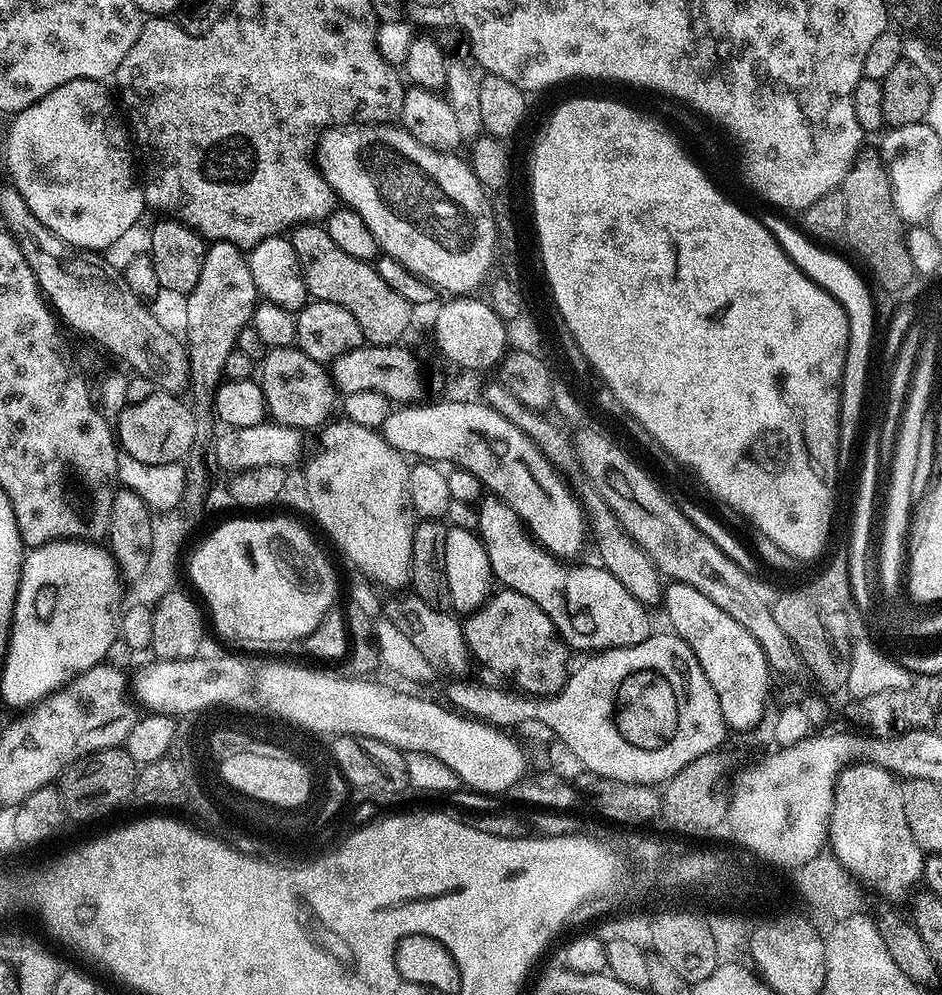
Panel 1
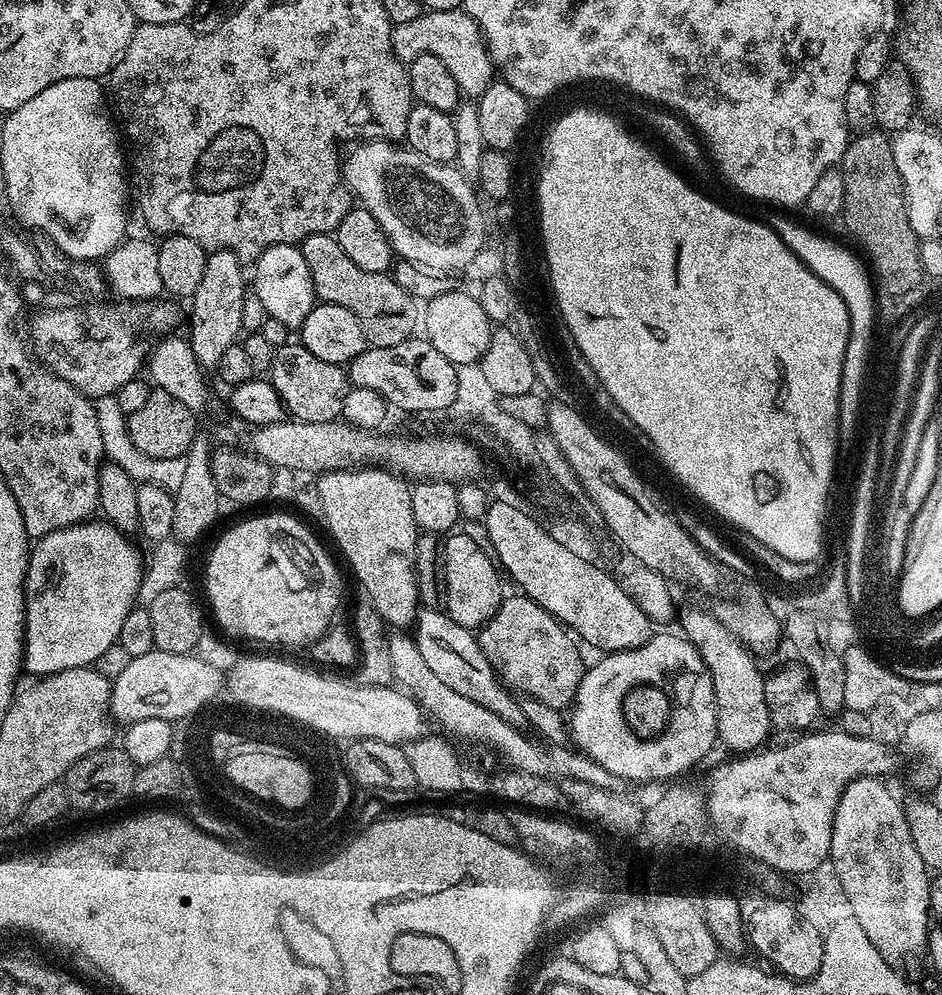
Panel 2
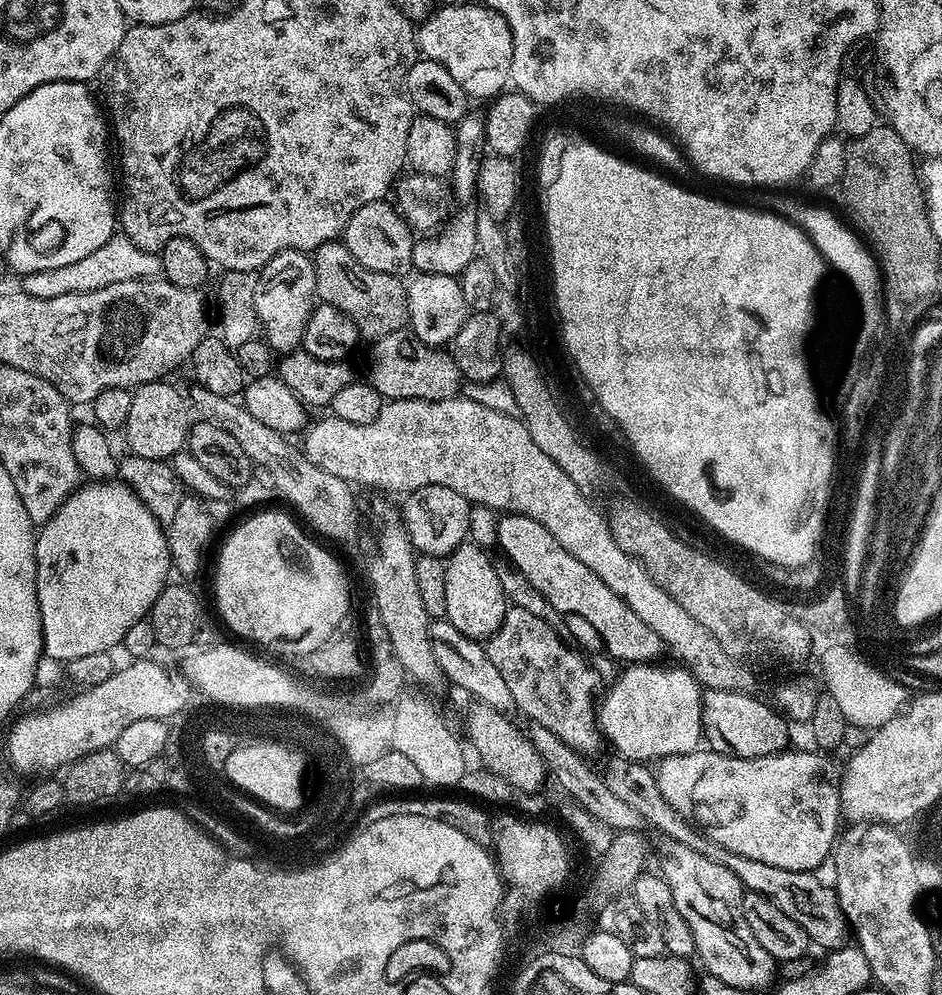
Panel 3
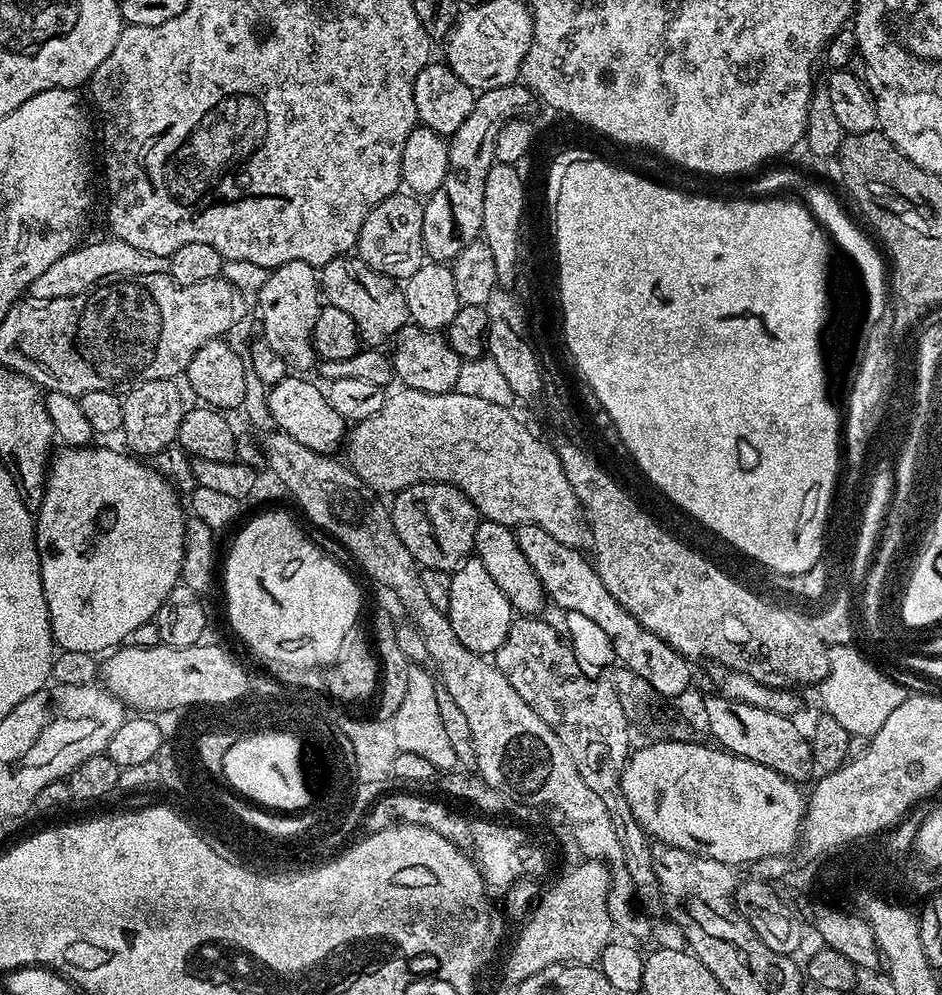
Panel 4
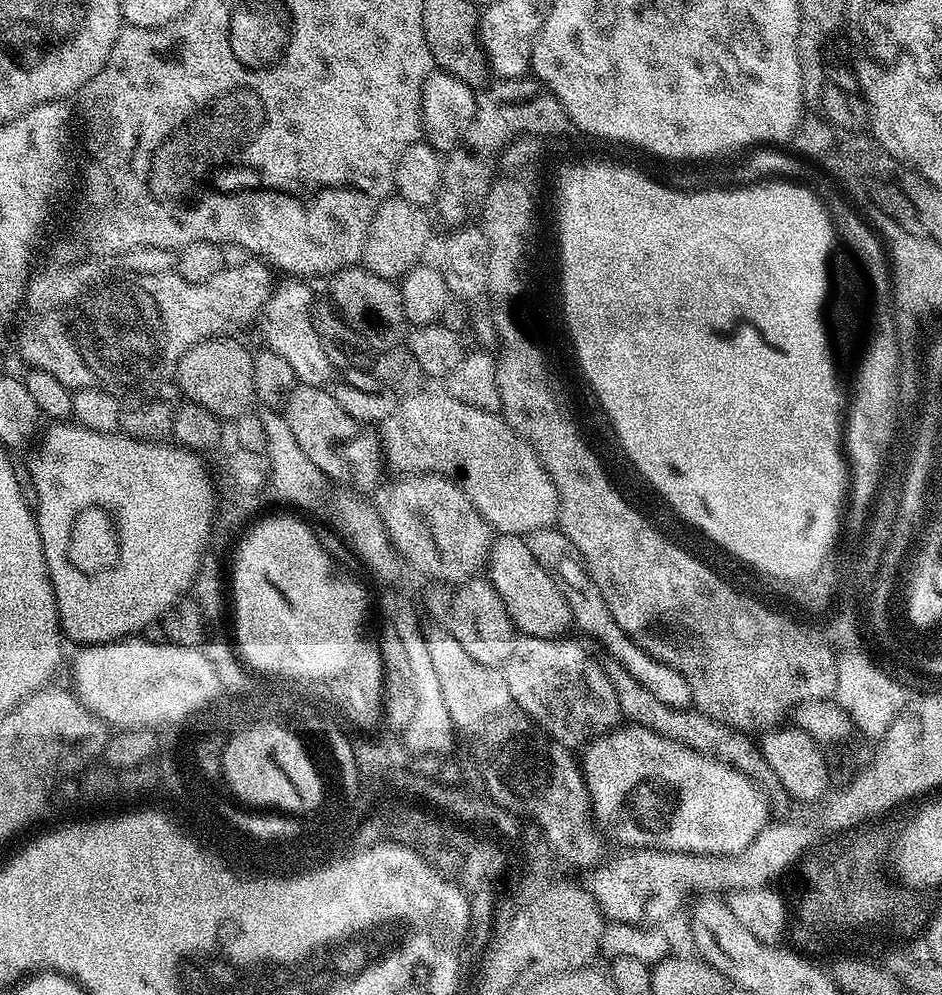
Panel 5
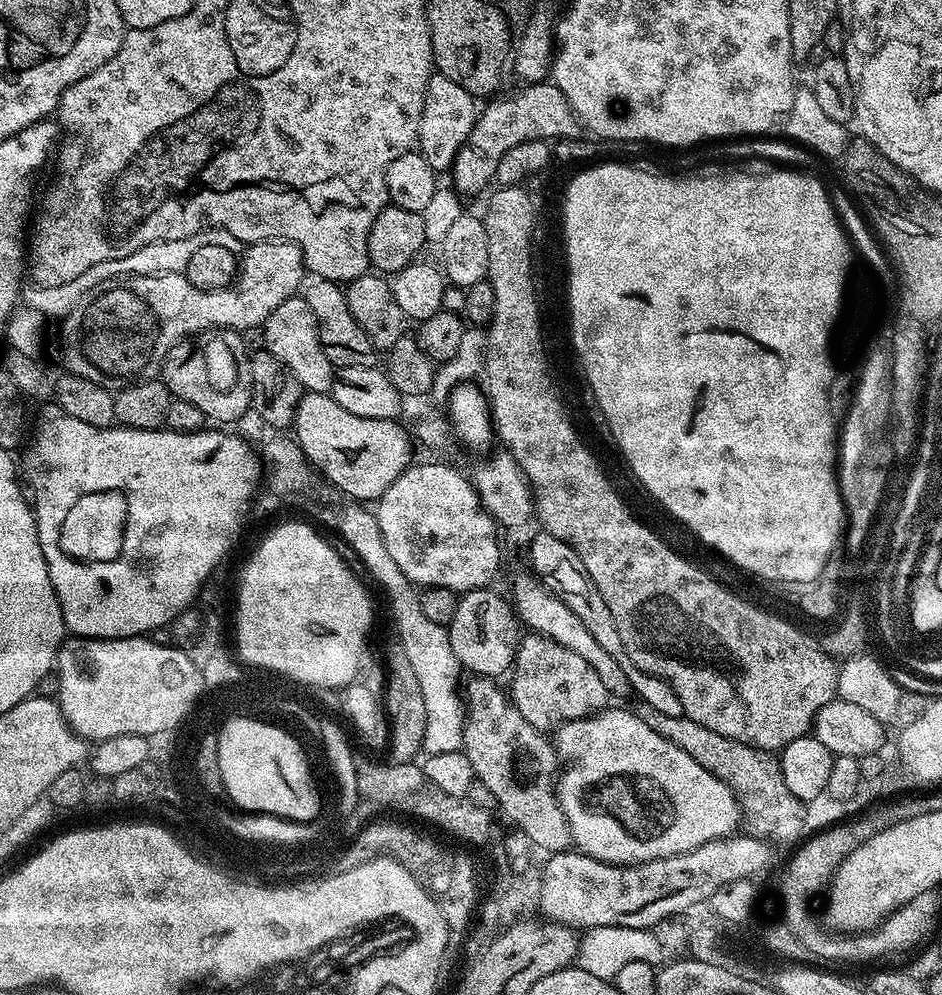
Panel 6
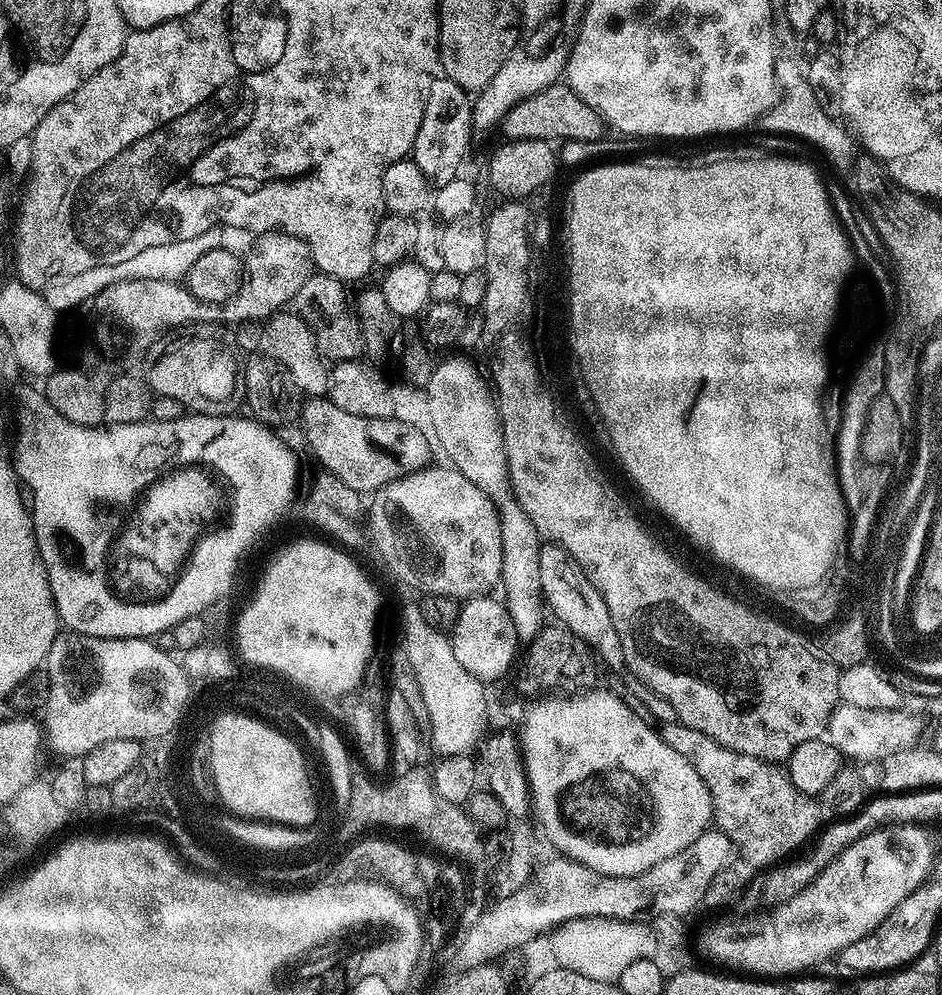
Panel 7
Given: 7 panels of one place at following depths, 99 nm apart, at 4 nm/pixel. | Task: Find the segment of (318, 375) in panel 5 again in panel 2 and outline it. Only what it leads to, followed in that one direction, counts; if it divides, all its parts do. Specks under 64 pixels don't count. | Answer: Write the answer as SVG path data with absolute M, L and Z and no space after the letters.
M294 244L270 246L254 262L256 277L251 277L250 284L256 287L256 300L265 317L282 322L289 330L298 330L306 322L306 314L316 307L318 301L314 282L310 278L310 266L302 258L299 247Z

